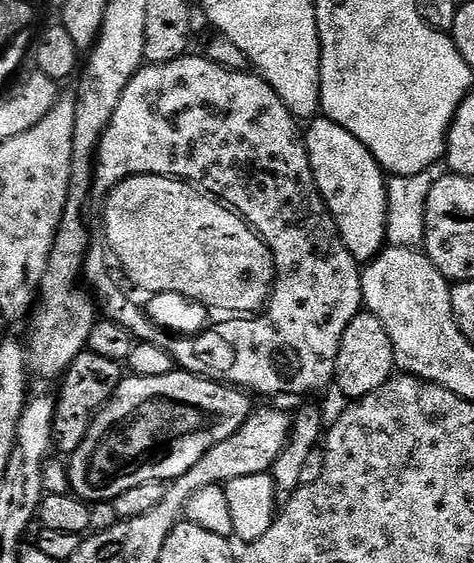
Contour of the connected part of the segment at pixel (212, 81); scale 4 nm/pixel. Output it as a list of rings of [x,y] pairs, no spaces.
[[[190,53],[185,56],[186,72],[183,73],[182,79],[174,79],[171,83],[141,83],[141,81],[135,81],[126,86],[120,105],[116,105],[116,113],[112,117],[110,128],[102,134],[102,140],[98,143],[96,175],[101,186],[103,183],[103,188],[106,189],[115,187],[119,179],[126,179],[129,175],[169,175],[171,179],[181,179],[197,185],[205,194],[225,203],[231,211],[237,211],[261,235],[274,258],[276,278],[274,289],[270,292],[270,300],[272,301],[270,315],[266,315],[266,319],[258,319],[258,323],[234,323],[232,327],[220,327],[218,331],[211,331],[210,335],[203,336],[202,339],[171,341],[167,336],[162,335],[161,331],[157,331],[157,328],[150,326],[147,318],[143,318],[143,315],[135,309],[134,303],[126,303],[122,290],[113,283],[113,279],[110,279],[108,269],[105,268],[105,262],[98,255],[90,255],[86,260],[84,268],[85,282],[88,284],[93,298],[105,318],[116,321],[116,325],[124,325],[124,329],[128,329],[128,333],[132,333],[137,342],[156,345],[160,349],[164,349],[164,353],[173,357],[175,364],[181,370],[190,371],[201,379],[210,379],[214,383],[224,383],[247,393],[253,393],[255,396],[258,394],[264,395],[264,397],[274,397],[274,387],[278,387],[278,397],[286,397],[286,387],[294,387],[294,383],[310,383],[310,387],[306,387],[305,396],[313,396],[315,392],[320,393],[326,386],[329,388],[333,384],[336,357],[340,353],[340,341],[344,337],[344,329],[348,329],[350,322],[358,316],[359,311],[363,310],[360,264],[352,257],[352,253],[348,253],[348,249],[336,229],[336,221],[316,185],[310,158],[306,152],[303,128],[300,126],[299,120],[290,113],[280,96],[274,92],[272,85],[267,83],[258,73],[229,71],[213,63],[206,58],[205,54],[194,54]]]

